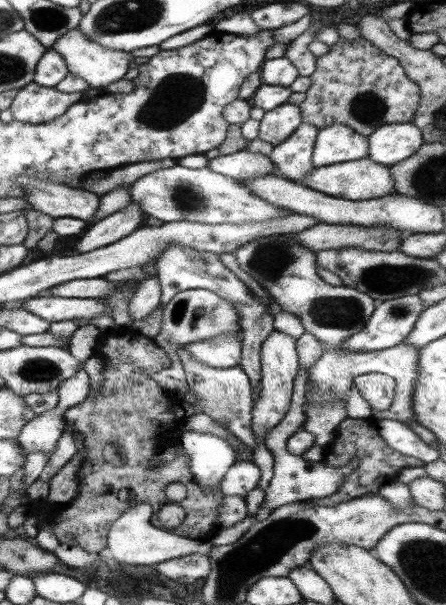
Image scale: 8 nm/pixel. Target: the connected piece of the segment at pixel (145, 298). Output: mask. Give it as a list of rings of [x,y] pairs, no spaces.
[[[155,276],[148,277],[139,282],[137,289],[131,296],[129,302],[129,315],[133,321],[137,319],[146,319],[149,313],[153,313],[160,305],[159,299],[162,296],[162,287],[159,278]]]

